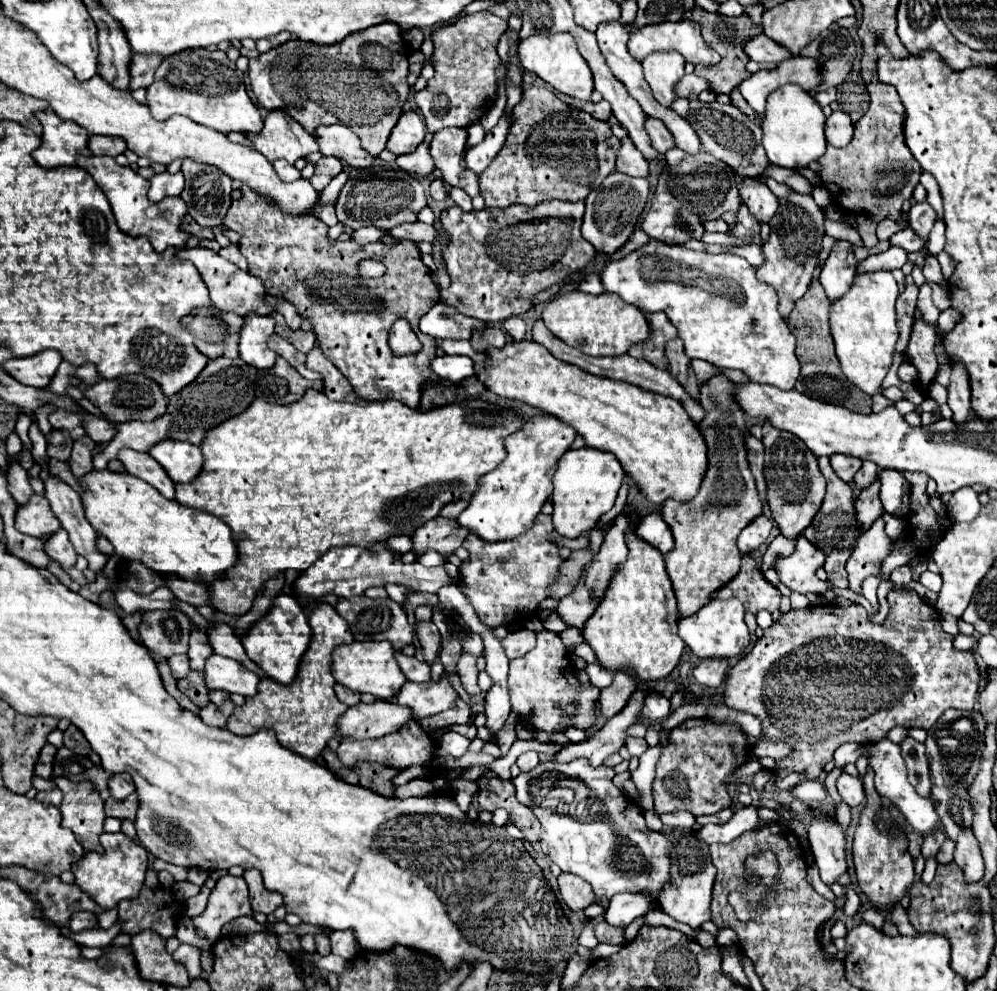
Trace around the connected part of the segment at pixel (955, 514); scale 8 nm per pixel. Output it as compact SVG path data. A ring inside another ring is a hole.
M971 487L957 489L953 497L947 501L947 515L953 523L973 521L979 515L979 509L981 509L979 497Z

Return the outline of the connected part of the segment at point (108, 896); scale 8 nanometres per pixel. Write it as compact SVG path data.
M103 833L101 835L105 853L85 853L81 861L77 861L71 871L75 875L75 885L81 887L101 909L113 909L123 899L139 897L139 891L145 883L147 871L147 851L133 839L123 833Z

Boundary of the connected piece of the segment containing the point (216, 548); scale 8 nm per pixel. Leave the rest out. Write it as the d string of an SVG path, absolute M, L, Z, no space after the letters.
M107 469L91 471L81 479L81 485L85 489L85 517L97 533L111 541L115 553L123 559L137 559L153 571L207 585L223 577L239 559L231 529L221 519L169 501L151 485L129 473L111 473Z

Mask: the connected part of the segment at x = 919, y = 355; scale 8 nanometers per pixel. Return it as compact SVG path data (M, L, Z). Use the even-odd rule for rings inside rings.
M921 319L915 321L913 331L911 331L911 339L907 345L907 355L911 357L913 365L919 371L919 383L923 389L927 389L927 385L935 379L939 363L935 357L935 327L925 325Z

